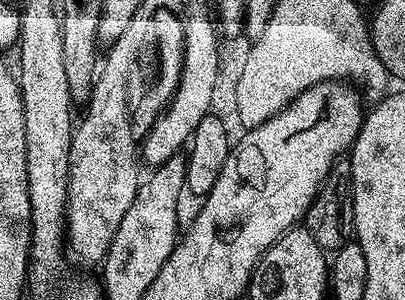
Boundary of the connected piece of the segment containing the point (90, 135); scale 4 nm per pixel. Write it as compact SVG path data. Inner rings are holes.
M131 20L124 32L116 38L110 45L110 50L103 62L101 62L100 68L96 73L95 83L91 88L91 95L88 98L85 109L87 112L85 118L76 125L74 132L72 133L69 166L67 168L67 216L65 219L65 252L68 259L71 259L77 264L93 264L100 263L107 255L109 244L112 242L113 236L116 234L116 230L121 219L125 216L125 212L129 210L129 206L133 202L133 197L139 190L139 184L141 181L141 173L137 170L137 164L139 165L139 151L136 148L131 147L130 138L127 138L127 122L126 115L123 114L123 78L127 78L127 66L131 66L131 58L135 58L135 50L139 50L139 42L143 42L143 34L147 34L147 30L151 30L151 26L147 26L147 22L135 22Z

